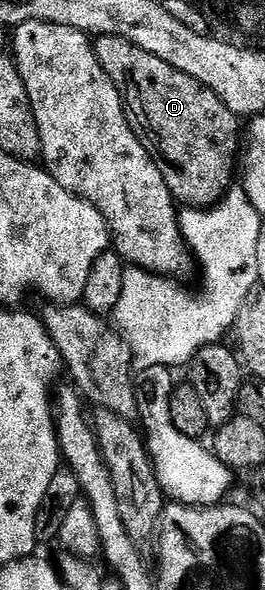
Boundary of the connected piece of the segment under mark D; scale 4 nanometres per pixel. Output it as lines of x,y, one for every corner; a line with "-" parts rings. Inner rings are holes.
100,35
93,40
93,44
94,53
100,61
104,73
108,73
108,77
122,95
122,102
126,108
126,120
130,123
130,128
134,130
136,137
144,145
144,149
148,149
148,153
156,165
156,169
160,169
160,173
168,185
170,194
174,196
179,204
187,206
209,206
217,203
230,190
232,186
232,180
230,178
233,175
235,178
236,175
236,160
239,158
240,148
240,127
238,131
238,123
240,123
239,116
234,115
232,109
228,109
228,105
224,105
224,101
220,101
220,97
216,97
216,93
212,93
212,89
208,89
204,85
200,85
200,81
188,77
188,73
180,73
180,69
172,69
172,65
168,65
168,61
164,61
160,57
156,57
136,45
132,45
132,41
121,39
118,35

